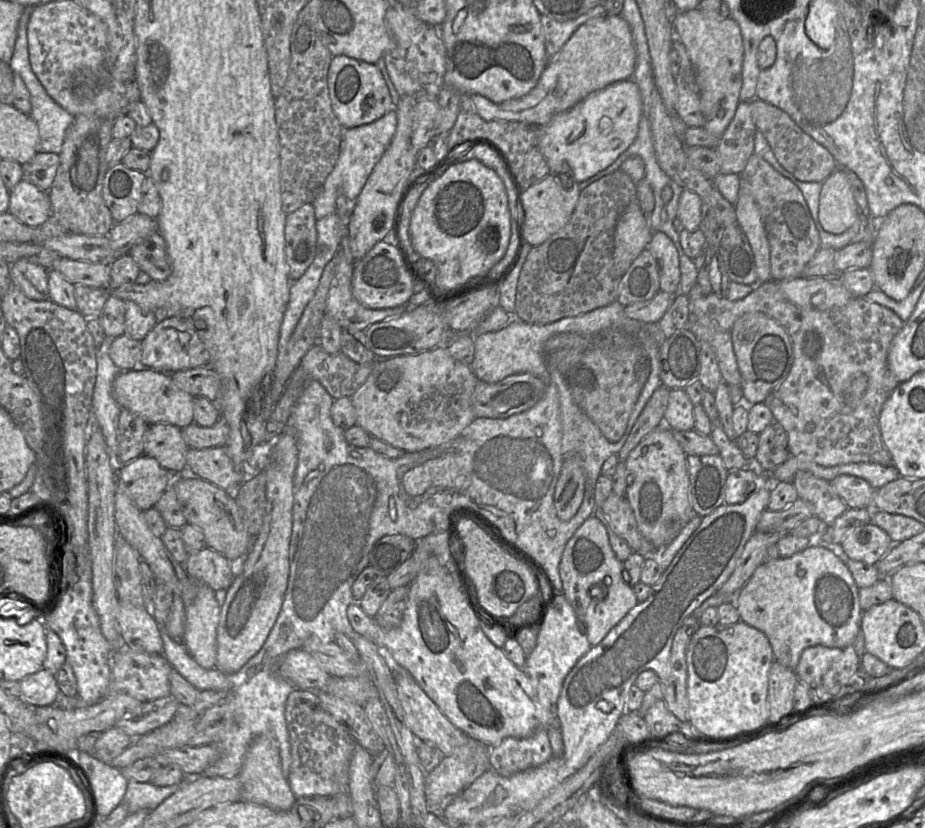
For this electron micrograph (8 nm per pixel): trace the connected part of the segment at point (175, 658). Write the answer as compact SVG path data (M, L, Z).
M160 627L160 636L163 642L163 656L171 664L171 666L193 687L197 690L207 691L214 690L214 687L219 687L223 689L229 689L229 682L227 681L227 676L231 674L226 674L218 669L204 669L189 655L186 648L182 643L174 641L164 630Z

